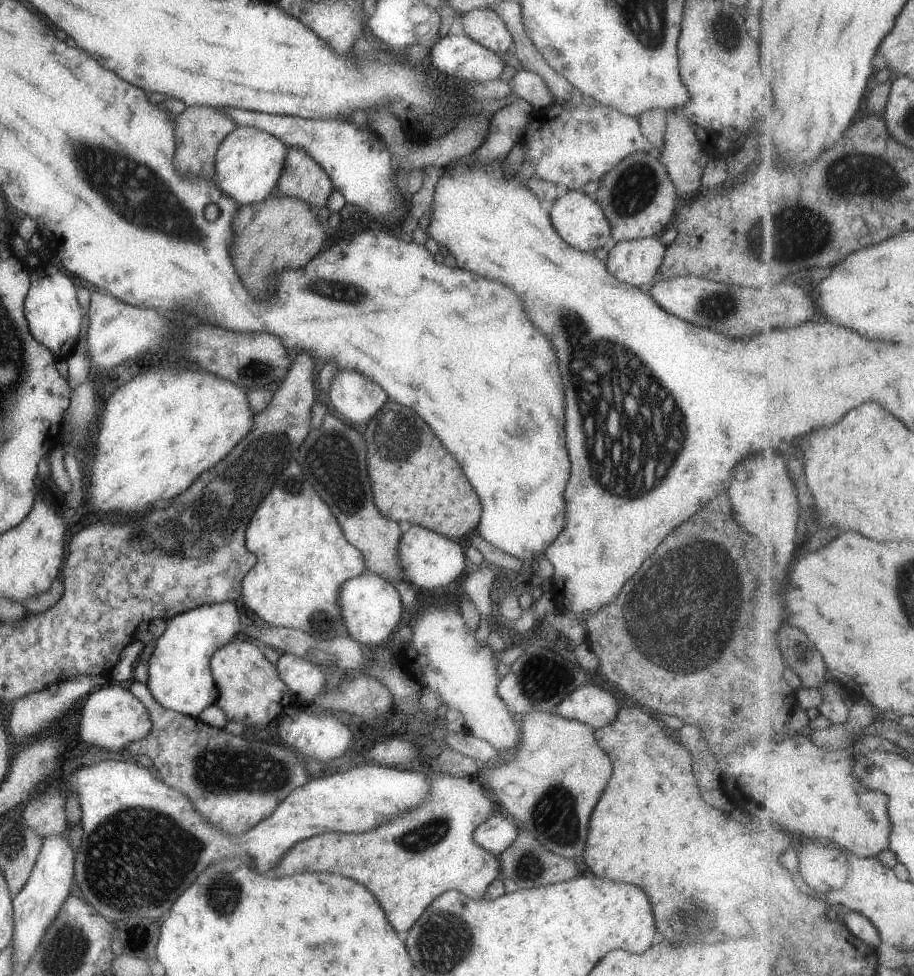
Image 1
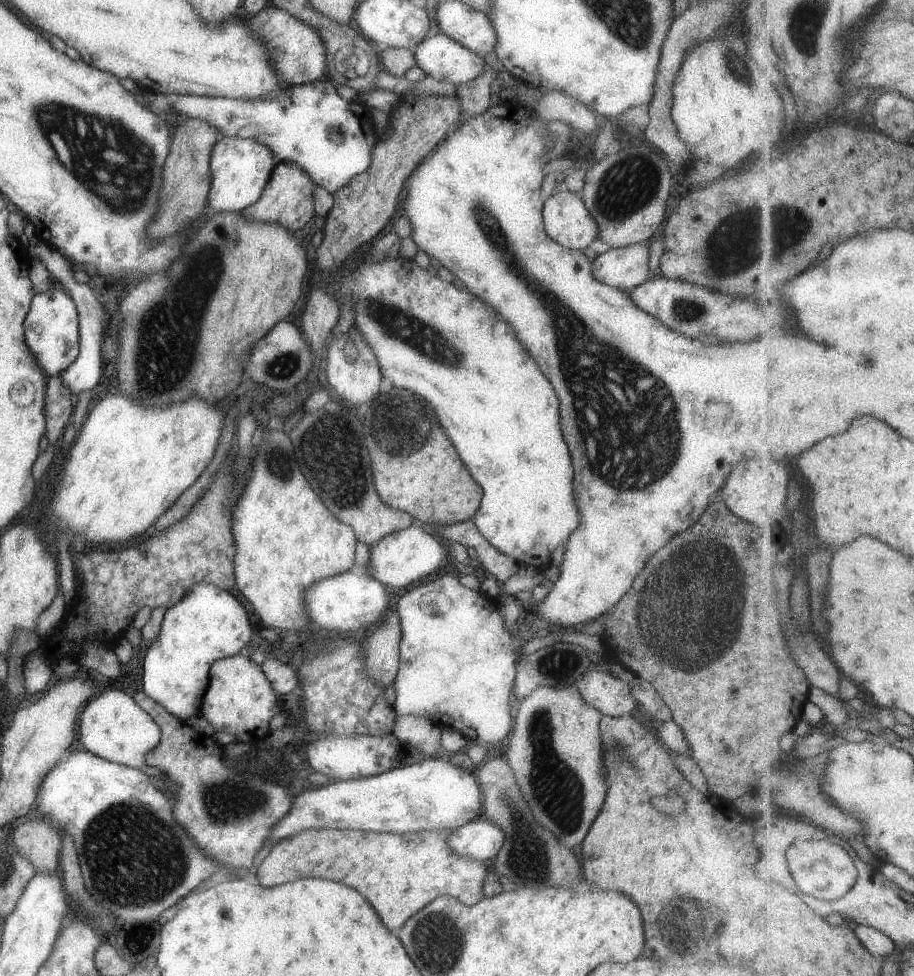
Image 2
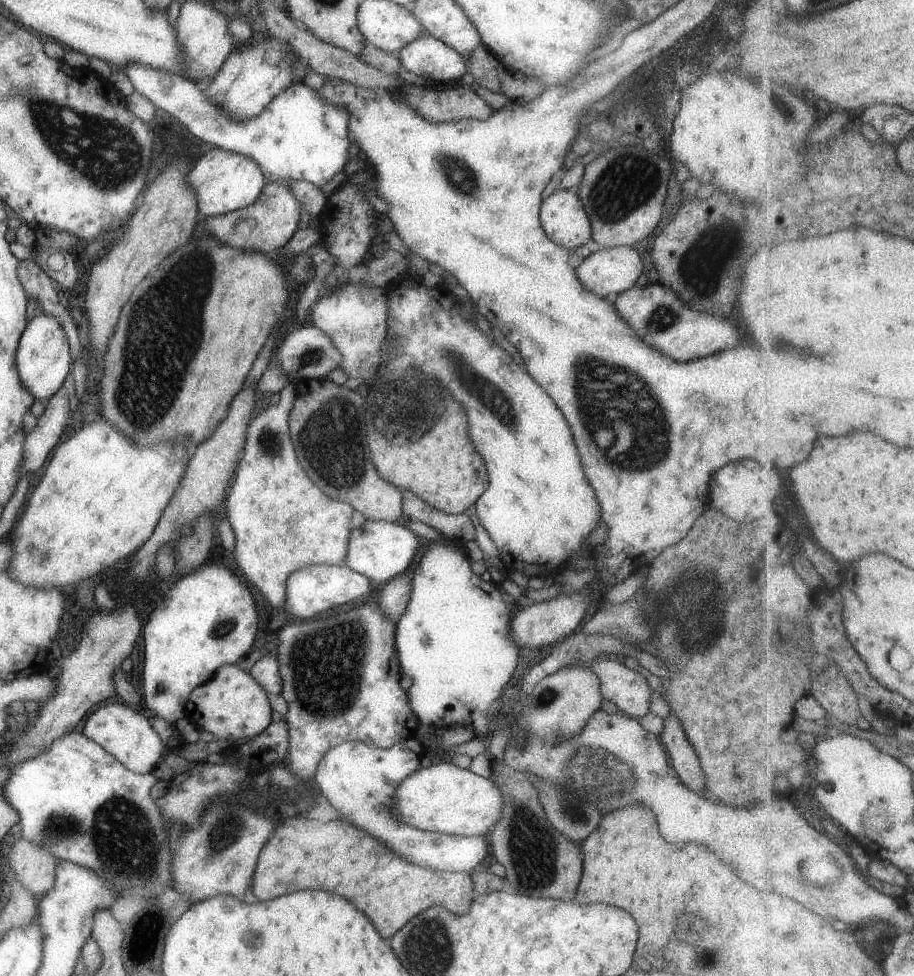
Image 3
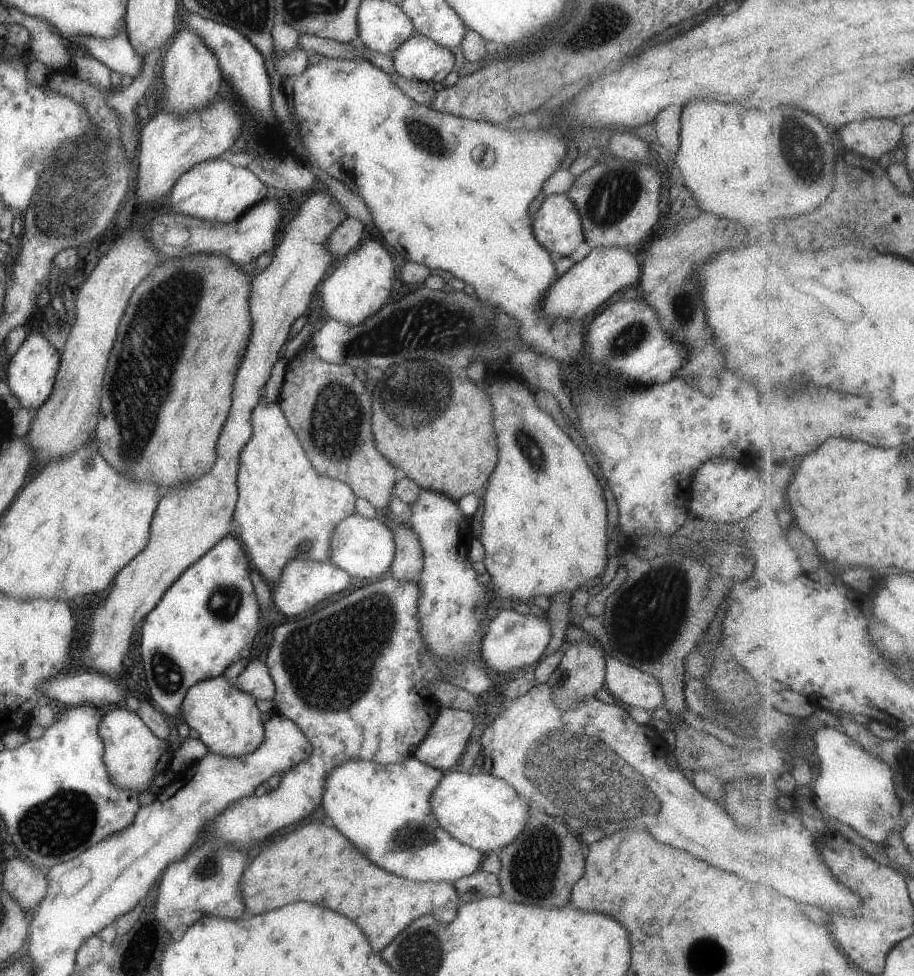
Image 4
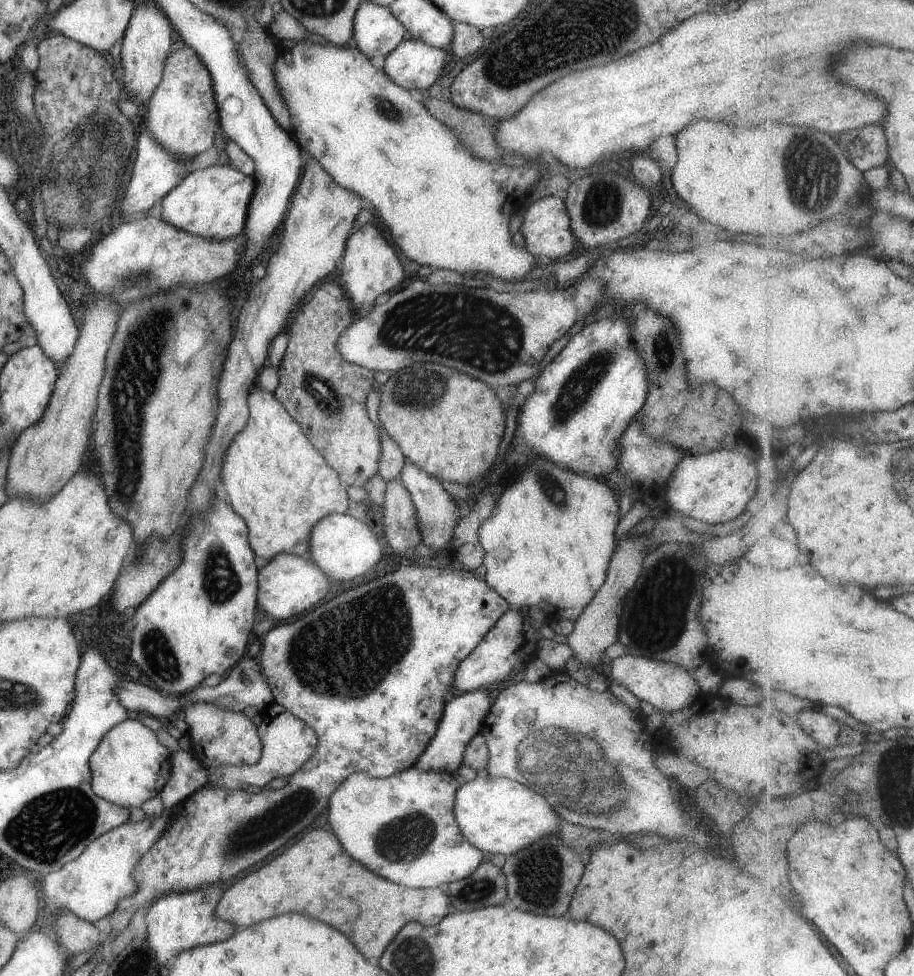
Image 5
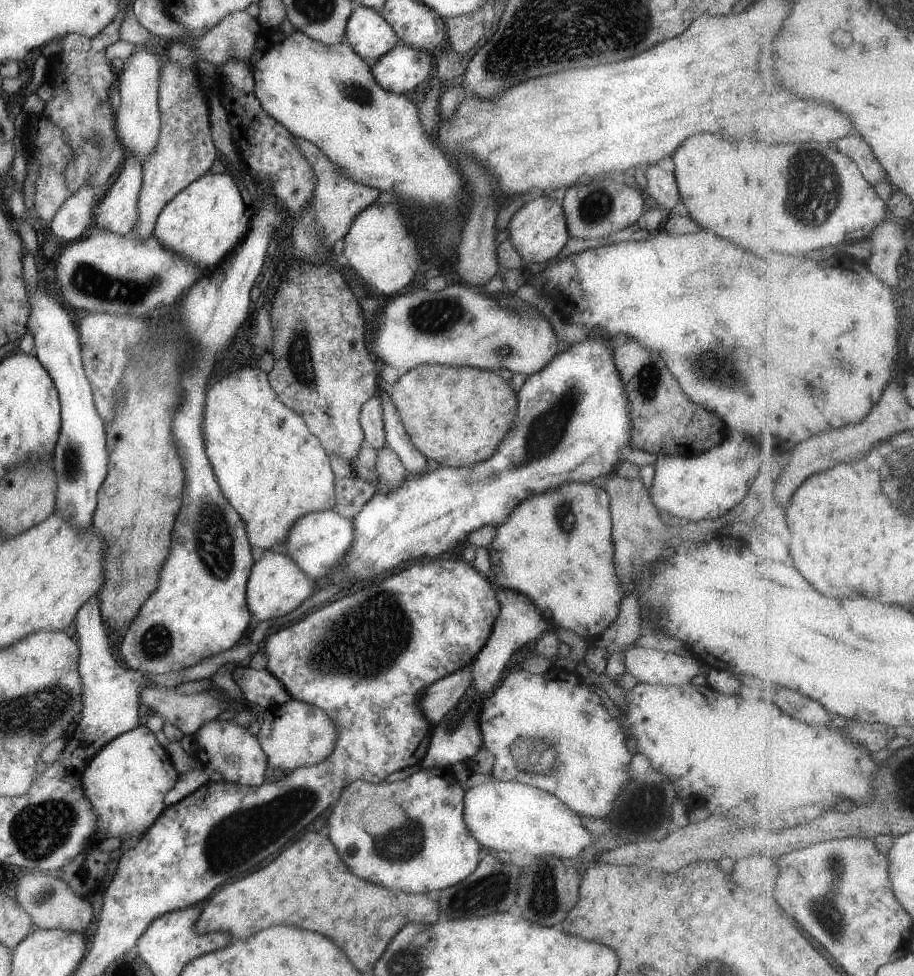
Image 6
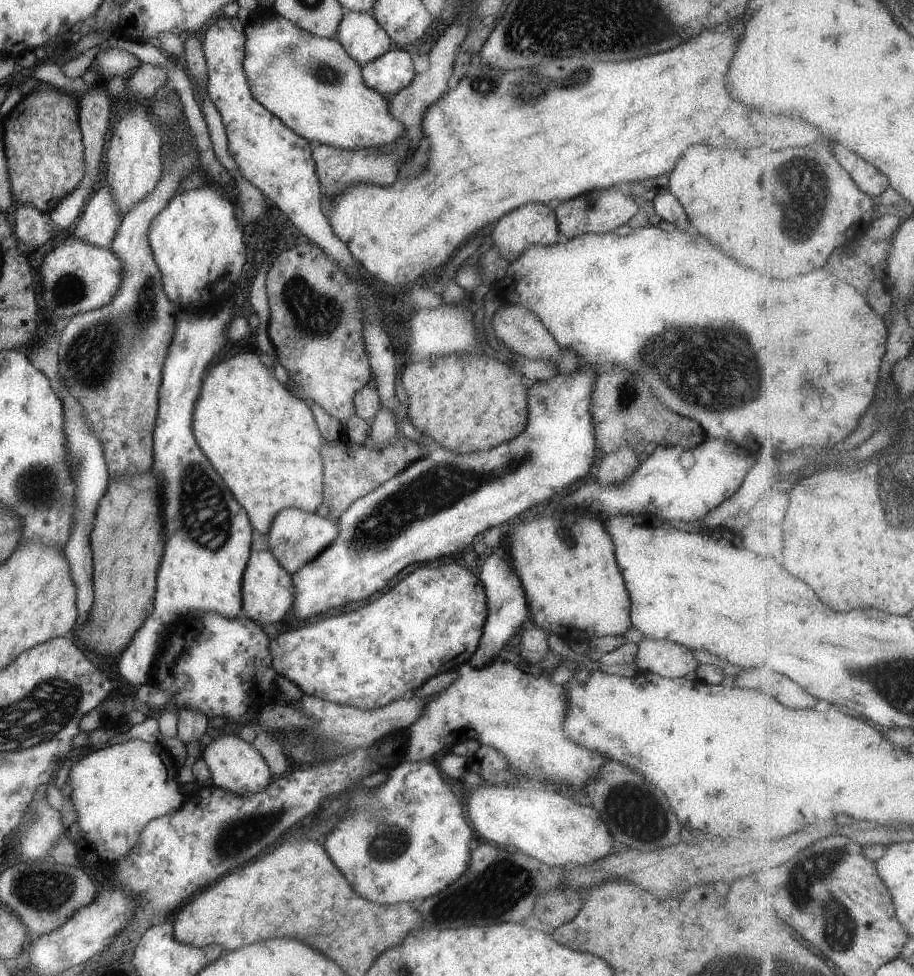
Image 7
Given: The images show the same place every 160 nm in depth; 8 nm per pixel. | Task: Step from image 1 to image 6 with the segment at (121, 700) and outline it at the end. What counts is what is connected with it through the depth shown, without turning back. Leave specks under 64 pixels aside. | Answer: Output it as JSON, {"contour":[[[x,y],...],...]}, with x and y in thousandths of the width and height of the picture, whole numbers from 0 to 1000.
{"contour":[[[159,743],[123,756],[98,777],[88,795],[91,814],[105,834],[102,850],[132,862],[155,856],[181,828],[179,814],[189,807],[195,794],[184,770]]]}

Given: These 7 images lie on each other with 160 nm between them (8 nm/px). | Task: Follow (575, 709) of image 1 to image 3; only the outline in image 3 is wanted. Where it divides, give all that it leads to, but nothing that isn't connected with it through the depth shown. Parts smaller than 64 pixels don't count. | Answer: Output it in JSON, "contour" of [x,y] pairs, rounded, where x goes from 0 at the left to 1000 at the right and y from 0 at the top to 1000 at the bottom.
{"contour":[[[651,676],[643,684],[649,689],[649,693],[653,693],[653,701],[659,717],[668,719],[675,723],[677,731],[695,738],[701,737],[709,732],[710,713],[712,707],[706,695],[693,686],[685,684],[679,677],[671,676]]]}

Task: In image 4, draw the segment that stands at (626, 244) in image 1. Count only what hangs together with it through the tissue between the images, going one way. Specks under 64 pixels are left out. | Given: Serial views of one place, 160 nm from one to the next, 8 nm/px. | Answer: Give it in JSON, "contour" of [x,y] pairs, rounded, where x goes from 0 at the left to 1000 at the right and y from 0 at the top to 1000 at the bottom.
{"contour":[[[653,253],[602,291],[591,322],[604,327],[644,327],[654,317],[677,303],[681,295],[699,285],[699,270],[684,253]]]}

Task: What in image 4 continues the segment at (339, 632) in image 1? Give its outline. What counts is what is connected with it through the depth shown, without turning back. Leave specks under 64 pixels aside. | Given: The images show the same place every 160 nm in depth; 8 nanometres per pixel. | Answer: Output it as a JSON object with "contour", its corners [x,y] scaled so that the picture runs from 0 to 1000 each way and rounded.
{"contour":[[[286,408],[276,418],[275,434],[275,447],[260,463],[259,508],[254,533],[261,539],[261,553],[275,582],[284,586],[287,593],[296,601],[315,574],[357,574],[364,540],[387,525],[389,508],[375,493],[358,487],[351,488],[342,482],[325,446],[317,439],[303,412],[291,412]]]}

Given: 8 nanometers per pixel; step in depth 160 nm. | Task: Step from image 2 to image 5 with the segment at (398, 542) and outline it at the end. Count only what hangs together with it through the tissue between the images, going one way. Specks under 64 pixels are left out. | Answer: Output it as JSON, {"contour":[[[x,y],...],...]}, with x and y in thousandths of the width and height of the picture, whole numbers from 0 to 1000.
{"contour":[[[359,527],[342,537],[337,549],[337,568],[351,586],[360,594],[386,594],[391,590],[400,590],[404,583],[417,572],[415,552],[407,545],[407,539],[384,531],[380,527]]]}

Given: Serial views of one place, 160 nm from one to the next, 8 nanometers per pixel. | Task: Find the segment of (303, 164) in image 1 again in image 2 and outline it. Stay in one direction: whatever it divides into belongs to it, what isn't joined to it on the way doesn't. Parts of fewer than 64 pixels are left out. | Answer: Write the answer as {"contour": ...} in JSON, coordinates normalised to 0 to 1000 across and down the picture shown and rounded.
{"contour":[[[302,167],[286,196],[286,201],[277,209],[264,214],[263,220],[271,226],[303,228],[322,240],[325,236],[329,236],[344,220],[341,197],[345,192],[338,179],[323,167]]]}

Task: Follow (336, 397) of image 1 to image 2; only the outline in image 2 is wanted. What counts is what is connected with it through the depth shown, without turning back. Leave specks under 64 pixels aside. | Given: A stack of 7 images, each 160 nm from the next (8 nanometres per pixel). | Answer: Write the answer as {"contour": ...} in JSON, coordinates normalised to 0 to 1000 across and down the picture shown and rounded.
{"contour":[[[363,338],[358,359],[356,362],[356,389],[358,395],[362,398],[362,402],[369,408],[375,408],[384,414],[397,414],[399,410],[408,408],[410,404],[415,403],[415,389],[417,389],[417,382],[410,364],[402,349],[391,342],[388,338],[382,340],[369,340]]]}

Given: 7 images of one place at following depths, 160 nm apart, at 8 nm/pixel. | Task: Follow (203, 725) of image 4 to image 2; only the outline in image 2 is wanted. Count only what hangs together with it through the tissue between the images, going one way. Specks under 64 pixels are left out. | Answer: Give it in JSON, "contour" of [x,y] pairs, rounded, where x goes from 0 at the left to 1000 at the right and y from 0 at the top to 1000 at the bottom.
{"contour":[[[263,669],[237,675],[228,686],[228,702],[220,714],[216,734],[222,735],[236,750],[257,754],[258,759],[277,760],[292,752],[294,738],[307,730],[302,719],[305,712],[296,705],[283,681]]]}

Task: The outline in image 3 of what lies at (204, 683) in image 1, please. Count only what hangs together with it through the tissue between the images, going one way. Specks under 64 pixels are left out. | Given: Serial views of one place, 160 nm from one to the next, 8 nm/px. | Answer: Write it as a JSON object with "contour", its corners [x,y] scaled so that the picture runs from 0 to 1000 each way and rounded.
{"contour":[[[229,573],[218,581],[193,594],[181,607],[181,611],[172,617],[170,623],[156,643],[156,714],[158,726],[164,732],[178,736],[181,740],[190,742],[194,737],[202,734],[202,722],[207,709],[220,704],[243,681],[258,680],[277,665],[281,643],[281,623],[267,599],[253,583],[235,578]]]}

